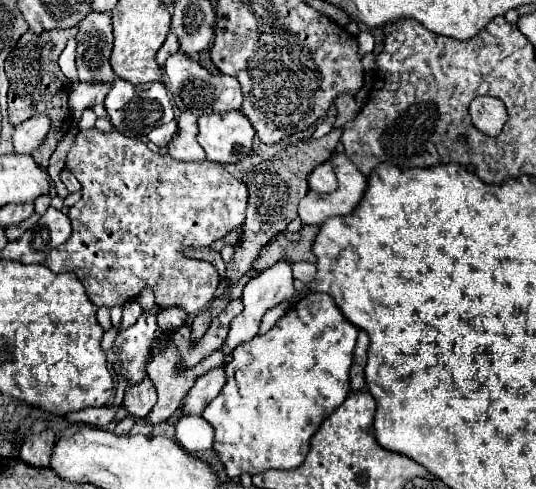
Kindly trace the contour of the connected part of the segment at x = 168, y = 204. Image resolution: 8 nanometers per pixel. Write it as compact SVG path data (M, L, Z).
M97 128L79 132L75 136L75 144L67 154L67 168L81 182L83 196L73 208L69 208L69 218L73 224L71 240L51 250L47 258L47 266L53 272L73 270L95 306L123 306L145 286L153 288L155 302L161 308L181 306L187 310L187 314L197 314L211 304L219 286L217 268L209 262L191 262L183 258L181 248L211 246L215 240L223 238L223 234L245 222L249 192L243 182L231 176L221 164L207 160L201 164L175 162L149 150L147 144L137 138L129 138L119 130L103 134Z

